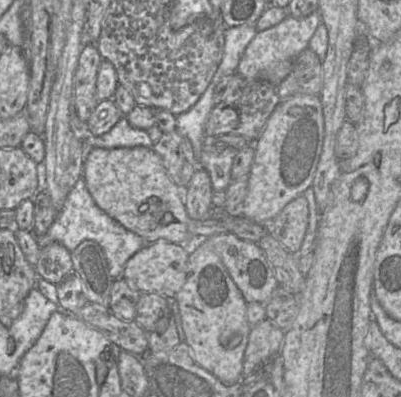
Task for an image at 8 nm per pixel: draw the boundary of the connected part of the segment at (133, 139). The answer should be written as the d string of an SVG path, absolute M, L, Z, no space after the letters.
M122 117L107 133L101 136L90 134L83 139L82 161L84 163L94 148L113 149L135 146L152 148L153 144L146 130L133 128L127 118Z

